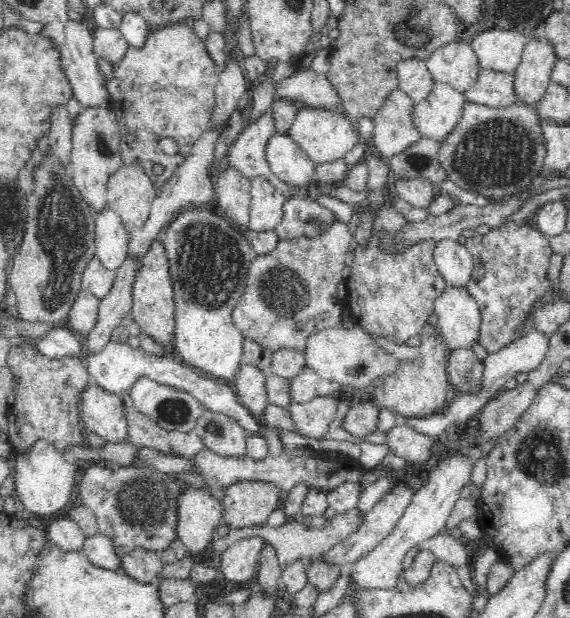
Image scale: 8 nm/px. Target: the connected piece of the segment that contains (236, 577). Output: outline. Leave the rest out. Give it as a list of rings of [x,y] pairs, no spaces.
[[[252,537],[241,538],[226,546],[216,564],[228,583],[251,583],[255,580],[263,545],[264,539]]]

